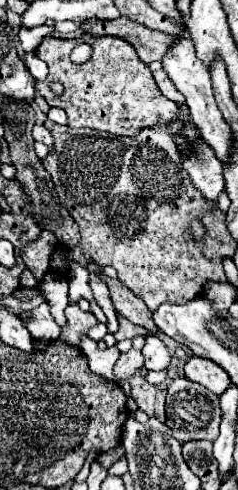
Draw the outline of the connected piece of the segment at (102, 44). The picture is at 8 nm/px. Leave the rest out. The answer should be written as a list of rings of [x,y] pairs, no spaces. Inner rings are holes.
[[[81,35],[79,39],[43,37],[35,53],[49,65],[47,79],[37,81],[35,89],[51,107],[61,107],[67,111],[69,127],[93,127],[113,135],[135,135],[143,127],[163,125],[177,119],[179,105],[161,95],[149,67],[143,65],[137,51],[123,39],[109,35],[103,35],[103,39],[95,39],[93,35]],[[79,43],[89,43],[93,47],[93,55],[87,63],[75,65],[71,61],[71,51]],[[53,81],[65,85],[61,97],[51,95]]]

